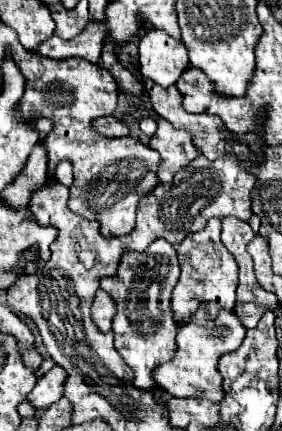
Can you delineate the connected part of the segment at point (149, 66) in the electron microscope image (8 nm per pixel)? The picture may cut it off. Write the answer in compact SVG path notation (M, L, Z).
M153 28L139 40L139 64L143 78L167 88L189 66L189 56L181 40L169 36L165 30Z

